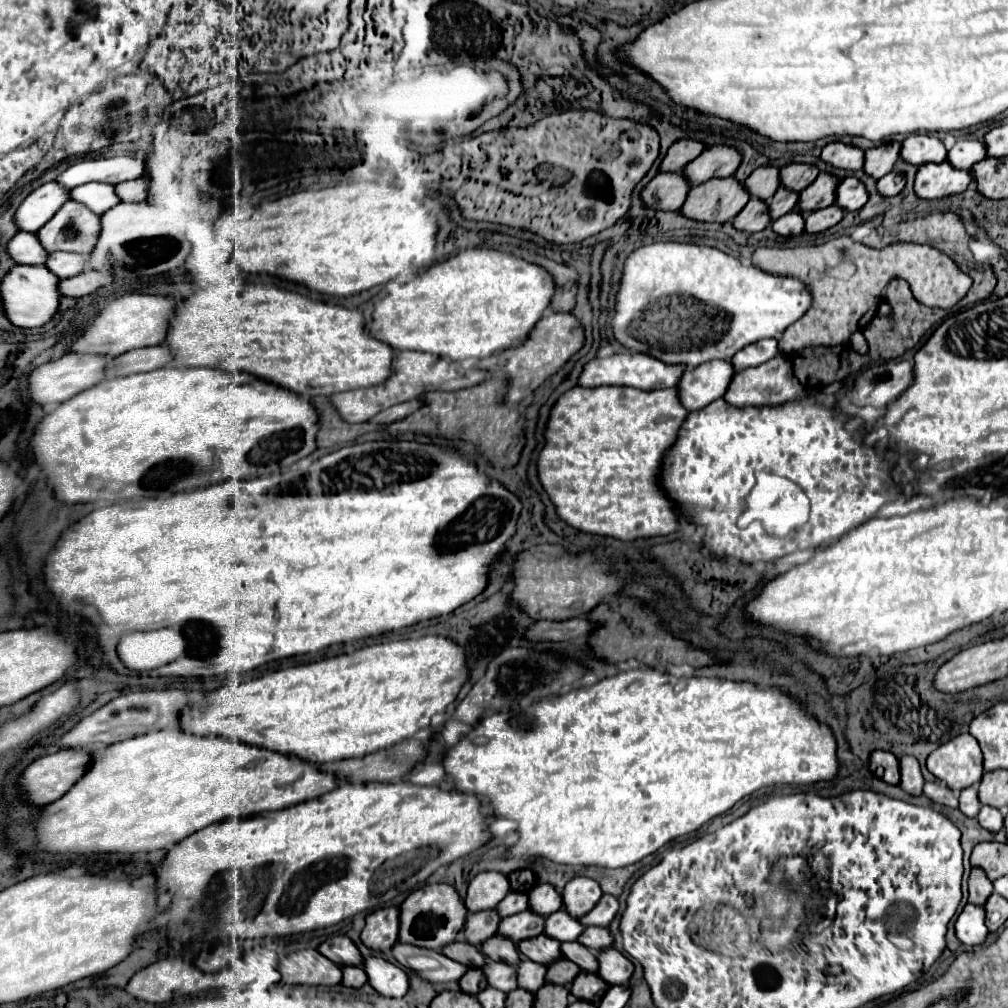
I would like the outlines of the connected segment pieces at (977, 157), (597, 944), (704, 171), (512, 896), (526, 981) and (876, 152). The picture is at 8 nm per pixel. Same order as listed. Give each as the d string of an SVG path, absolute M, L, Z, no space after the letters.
M957 140L955 146L947 152L947 160L957 170L971 170L971 166L981 162L985 156L985 144L979 140Z
M597 926L585 928L583 934L581 934L581 938L577 938L577 940L579 940L585 948L591 948L591 950L595 950L595 952L605 950L605 948L609 948L609 946L613 944L613 938L611 938L609 930L607 930L607 928L597 928Z
M713 146L709 150L703 150L693 162L689 162L681 174L685 174L685 180L689 186L703 184L711 178L729 178L739 166L739 152L727 146Z
M509 892L497 906L495 906L497 914L501 918L505 916L513 916L517 912L523 912L527 910L527 894L521 894L521 892Z
M521 958L521 964L517 966L517 986L529 992L537 992L537 988L541 988L543 984L545 984L545 966Z
M891 142L891 144L883 144L883 146L867 150L865 162L863 162L865 174L869 174L875 180L889 174L893 164L899 160L899 150L901 150L899 142Z

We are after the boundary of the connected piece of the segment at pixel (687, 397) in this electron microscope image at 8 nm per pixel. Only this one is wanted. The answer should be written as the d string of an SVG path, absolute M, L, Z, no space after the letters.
M727 360L705 362L697 368L685 368L683 376L677 382L681 406L685 406L685 410L689 412L705 408L725 394L733 374L735 370Z

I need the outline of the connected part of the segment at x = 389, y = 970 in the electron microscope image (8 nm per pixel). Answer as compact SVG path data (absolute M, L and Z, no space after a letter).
M369 956L363 964L363 970L367 974L369 986L385 998L401 998L409 990L409 978L397 964L391 964L377 956Z

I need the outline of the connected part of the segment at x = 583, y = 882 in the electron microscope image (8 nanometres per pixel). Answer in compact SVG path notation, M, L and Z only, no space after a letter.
M573 878L571 882L567 882L567 886L563 888L563 908L573 914L573 918L581 918L585 916L589 910L593 910L593 906L597 904L597 900L601 898L601 888L595 880L589 878Z

